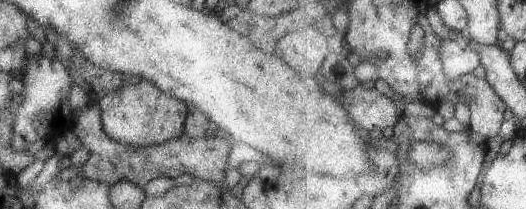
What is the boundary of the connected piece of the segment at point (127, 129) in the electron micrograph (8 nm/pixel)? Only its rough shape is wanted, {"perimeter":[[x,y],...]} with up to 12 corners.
{"perimeter":[[149,81],[94,101],[112,140],[154,146],[182,135],[186,104]]}

